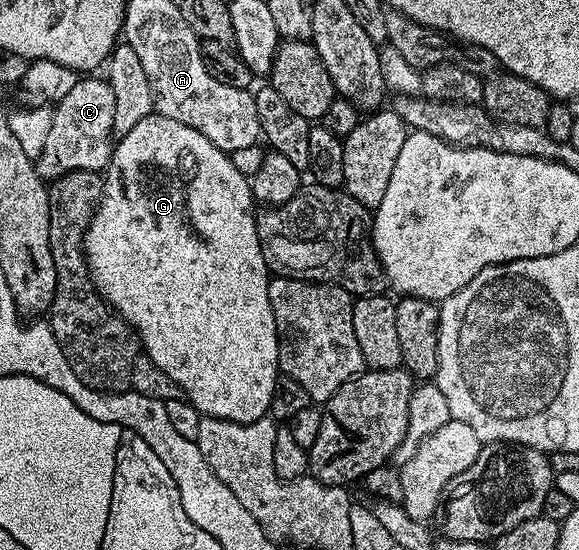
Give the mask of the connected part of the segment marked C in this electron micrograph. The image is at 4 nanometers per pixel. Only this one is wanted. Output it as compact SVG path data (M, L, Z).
M92 78L77 79L74 90L70 90L70 94L66 94L66 98L62 98L51 109L52 121L45 146L40 156L34 160L36 173L45 182L57 180L67 172L100 172L107 169L108 162L112 159L114 90L110 90L107 79L88 79Z

